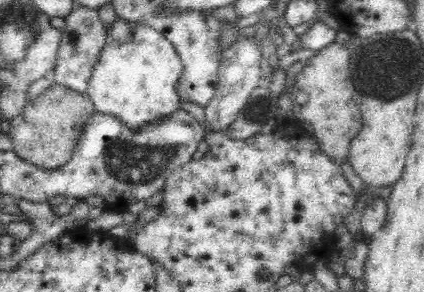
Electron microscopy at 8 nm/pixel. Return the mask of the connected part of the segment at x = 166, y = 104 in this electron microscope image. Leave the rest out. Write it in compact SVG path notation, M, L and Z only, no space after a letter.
M117 16L106 28L106 41L86 93L97 112L115 116L129 128L137 129L147 122L165 119L180 107L175 85L181 71L183 65L179 55L161 33Z

